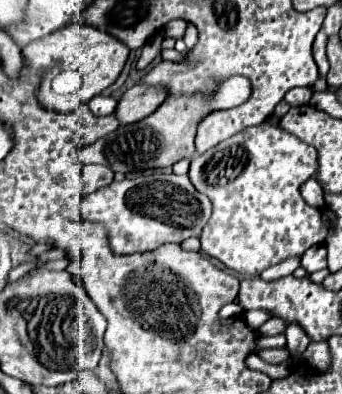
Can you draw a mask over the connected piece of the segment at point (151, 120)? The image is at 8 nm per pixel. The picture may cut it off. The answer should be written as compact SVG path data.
M233 77L227 79L215 99L205 99L203 95L181 95L181 99L165 99L163 105L149 115L143 121L137 121L133 125L125 125L115 129L113 133L101 137L99 141L83 147L79 151L79 161L81 163L99 163L105 165L113 171L129 173L129 171L143 171L143 169L155 169L155 167L171 167L179 159L191 159L195 153L193 149L193 139L197 131L197 119L205 115L205 111L213 109L229 109L241 105L245 99L249 99L251 87L249 79L245 77Z

